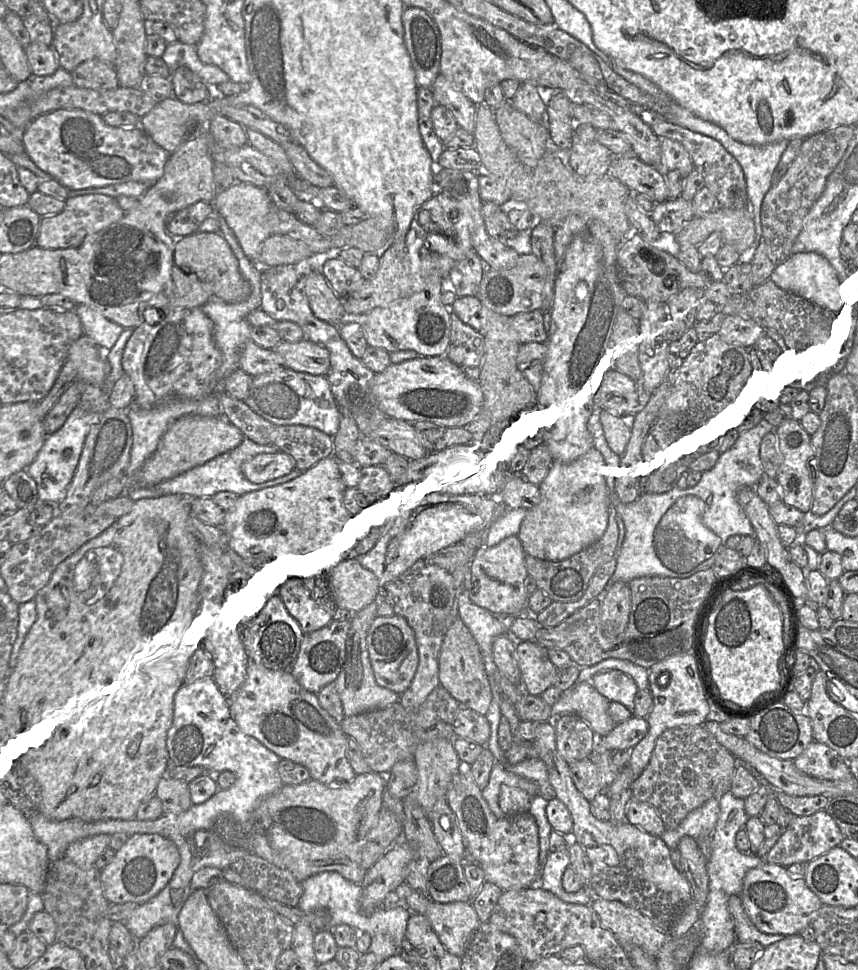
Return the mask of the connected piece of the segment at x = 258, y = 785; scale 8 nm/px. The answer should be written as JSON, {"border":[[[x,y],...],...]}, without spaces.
{"border":[[[204,676],[192,683],[184,683],[176,692],[174,696],[174,709],[173,709],[173,720],[171,723],[170,728],[167,731],[167,737],[166,737],[166,746],[167,746],[167,751],[169,753],[169,761],[172,763],[176,764],[181,764],[181,765],[187,765],[187,766],[201,766],[206,769],[206,771],[210,774],[218,774],[219,772],[222,772],[224,770],[229,770],[232,771],[236,778],[234,783],[227,789],[218,789],[215,794],[213,794],[210,798],[208,798],[206,801],[200,803],[200,804],[192,804],[187,810],[180,812],[180,813],[165,813],[163,812],[158,818],[152,819],[152,820],[138,820],[136,818],[132,819],[105,819],[105,820],[98,820],[98,821],[85,821],[79,818],[69,818],[69,819],[64,819],[64,820],[55,820],[51,818],[44,817],[41,813],[33,813],[29,814],[28,812],[25,812],[24,810],[18,808],[20,811],[22,811],[28,818],[33,832],[35,836],[46,846],[47,848],[47,854],[49,857],[49,860],[55,860],[61,857],[64,857],[65,851],[67,847],[82,838],[86,838],[92,835],[96,834],[109,834],[112,835],[114,833],[125,833],[128,836],[132,835],[134,833],[157,833],[165,838],[168,838],[172,842],[174,842],[179,850],[180,854],[180,863],[173,872],[172,877],[170,880],[167,882],[167,884],[152,898],[150,898],[148,901],[138,904],[137,907],[133,910],[131,915],[123,921],[125,926],[128,928],[128,930],[131,932],[133,937],[136,940],[141,939],[144,937],[154,926],[160,925],[160,924],[165,924],[165,923],[175,923],[177,924],[177,918],[179,915],[179,912],[184,904],[184,902],[187,900],[191,890],[190,890],[190,883],[193,874],[198,871],[200,868],[203,867],[216,867],[219,869],[226,869],[230,866],[230,864],[244,855],[245,853],[251,853],[249,852],[249,834],[252,831],[253,825],[254,825],[254,815],[255,815],[255,810],[258,807],[258,805],[261,803],[262,800],[264,800],[266,797],[269,795],[275,793],[278,791],[283,785],[283,781],[281,780],[279,773],[278,773],[278,764],[281,760],[281,758],[274,753],[273,751],[269,750],[266,746],[264,746],[261,742],[259,742],[256,738],[247,735],[244,733],[239,725],[236,723],[236,721],[232,718],[231,716],[231,711],[230,711],[230,704],[228,701],[228,697],[223,695],[223,693],[220,691],[217,683],[214,680],[214,676]]]}

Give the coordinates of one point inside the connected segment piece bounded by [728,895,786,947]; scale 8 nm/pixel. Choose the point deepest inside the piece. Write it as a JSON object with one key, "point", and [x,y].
{"point":[745,930]}

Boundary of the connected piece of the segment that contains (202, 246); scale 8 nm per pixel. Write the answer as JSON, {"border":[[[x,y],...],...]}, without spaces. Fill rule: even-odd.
{"border":[[[194,233],[185,236],[174,246],[173,250],[174,264],[184,273],[193,273],[200,280],[212,286],[212,299],[222,299],[226,303],[238,303],[245,301],[251,294],[251,286],[242,276],[239,270],[238,261],[229,244],[219,233]]]}

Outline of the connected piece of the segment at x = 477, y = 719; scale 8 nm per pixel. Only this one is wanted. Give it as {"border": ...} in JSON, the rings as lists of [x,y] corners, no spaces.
{"border":[[[461,707],[453,723],[455,738],[464,738],[486,746],[490,736],[490,725],[485,715]]]}

